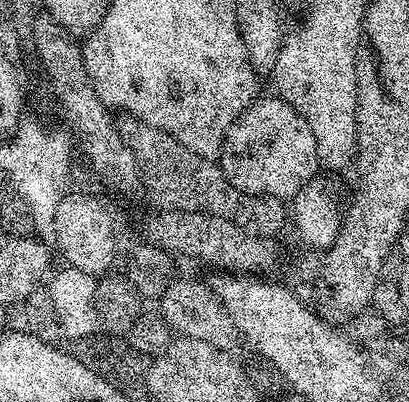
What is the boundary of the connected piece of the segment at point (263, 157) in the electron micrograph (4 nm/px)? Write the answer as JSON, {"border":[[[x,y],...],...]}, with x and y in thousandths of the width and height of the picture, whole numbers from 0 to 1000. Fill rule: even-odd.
{"border":[[[680,236],[645,241],[641,239],[619,259],[606,261],[575,296],[575,306],[565,306],[540,368],[535,408],[550,443],[584,475],[714,495],[736,473],[741,455],[751,455],[763,440],[778,438],[780,408],[773,346],[751,306],[751,296],[741,291],[733,276],[716,264],[707,264]]]}

